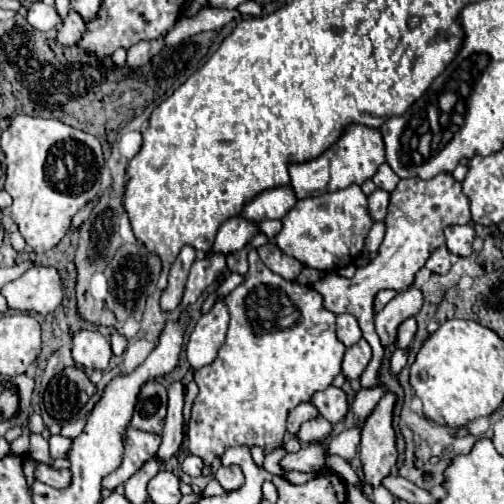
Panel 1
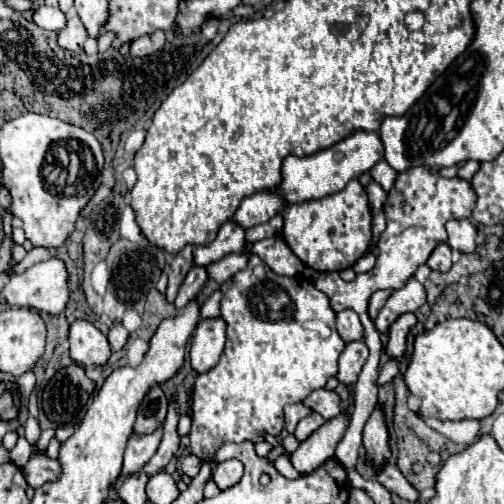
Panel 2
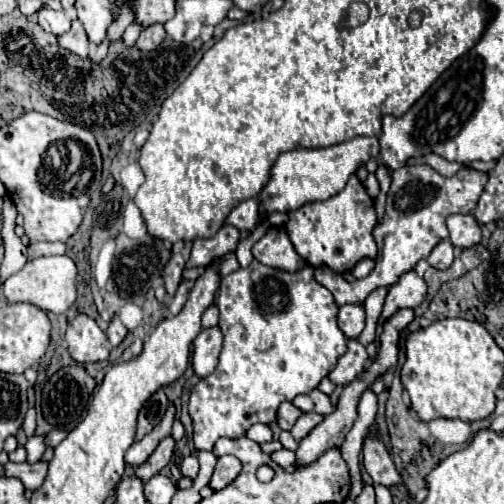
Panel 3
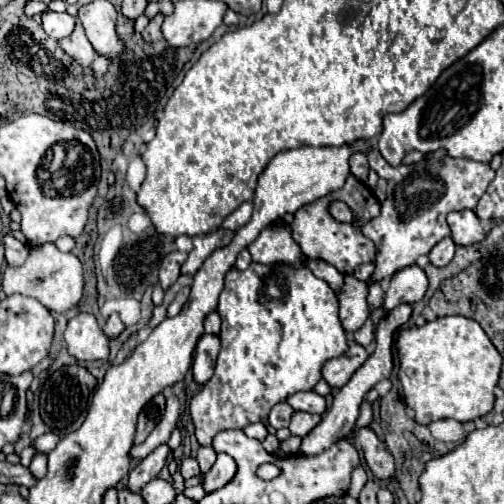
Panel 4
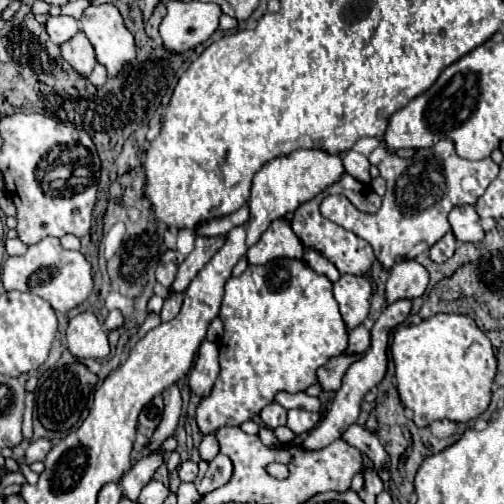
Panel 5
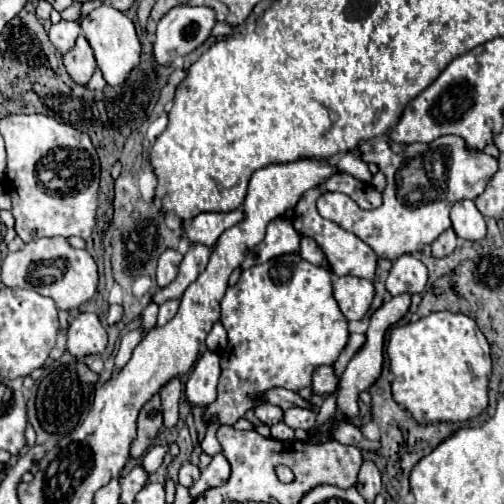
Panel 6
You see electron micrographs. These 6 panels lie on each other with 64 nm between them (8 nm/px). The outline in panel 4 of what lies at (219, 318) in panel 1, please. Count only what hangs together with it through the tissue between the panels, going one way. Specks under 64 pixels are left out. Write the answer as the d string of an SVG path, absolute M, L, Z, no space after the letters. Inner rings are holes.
M202 334L196 344L196 352L192 360L194 380L198 384L204 384L212 378L218 352L220 352L220 338L216 334Z

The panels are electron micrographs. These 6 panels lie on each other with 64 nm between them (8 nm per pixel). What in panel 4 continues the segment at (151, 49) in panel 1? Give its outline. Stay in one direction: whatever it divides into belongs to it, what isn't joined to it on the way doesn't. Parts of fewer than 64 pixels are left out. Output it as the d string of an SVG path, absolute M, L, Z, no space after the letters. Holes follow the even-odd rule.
M154 16L154 18L150 20L150 24L148 24L148 26L144 28L144 32L142 32L142 38L144 38L144 42L152 44L154 40L160 40L160 38L162 38L162 32L160 32L162 20L164 20L164 16Z

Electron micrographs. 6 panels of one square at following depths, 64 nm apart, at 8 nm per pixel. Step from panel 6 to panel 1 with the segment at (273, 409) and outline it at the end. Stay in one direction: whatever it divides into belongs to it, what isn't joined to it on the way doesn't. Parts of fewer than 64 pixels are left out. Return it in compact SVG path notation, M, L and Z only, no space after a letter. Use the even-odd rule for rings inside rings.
M310 402L298 404L298 406L288 414L288 432L290 432L292 436L296 436L296 432L300 430L300 426L302 426L304 422L308 422L308 420L314 420L318 414L320 414L320 412L318 412L318 408L316 408L314 404L310 404Z

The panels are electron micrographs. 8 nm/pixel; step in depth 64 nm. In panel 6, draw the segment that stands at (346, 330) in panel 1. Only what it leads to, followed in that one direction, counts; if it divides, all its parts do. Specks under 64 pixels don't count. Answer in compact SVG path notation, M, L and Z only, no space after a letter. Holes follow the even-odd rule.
M338 276L334 278L334 298L346 320L362 320L372 304L374 286L364 278Z

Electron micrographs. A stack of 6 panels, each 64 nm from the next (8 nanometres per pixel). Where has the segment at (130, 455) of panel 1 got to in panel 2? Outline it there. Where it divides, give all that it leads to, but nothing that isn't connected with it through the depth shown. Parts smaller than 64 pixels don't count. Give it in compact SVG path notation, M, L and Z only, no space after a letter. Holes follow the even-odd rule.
M158 428L152 434L144 434L144 436L134 432L126 444L124 466L122 466L120 476L130 476L134 472L140 472L144 464L148 464L148 460L154 456L156 448L160 446L160 440L162 440L162 428Z

